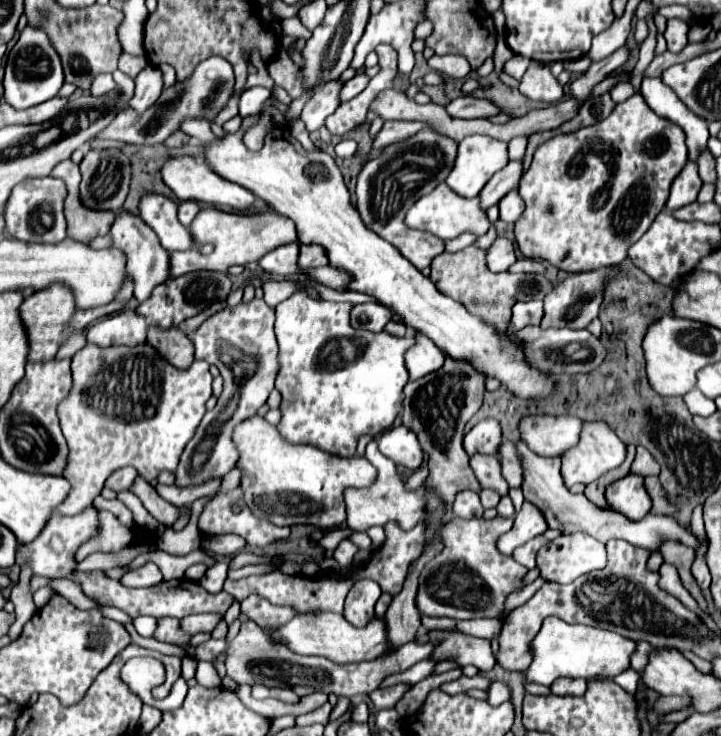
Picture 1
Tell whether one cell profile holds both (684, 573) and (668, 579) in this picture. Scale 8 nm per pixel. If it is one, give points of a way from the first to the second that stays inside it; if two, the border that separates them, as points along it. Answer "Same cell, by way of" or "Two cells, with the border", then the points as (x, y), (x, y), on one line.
Two cells, with the border (664, 562), (677, 568), (683, 587), (696, 599), (700, 608)

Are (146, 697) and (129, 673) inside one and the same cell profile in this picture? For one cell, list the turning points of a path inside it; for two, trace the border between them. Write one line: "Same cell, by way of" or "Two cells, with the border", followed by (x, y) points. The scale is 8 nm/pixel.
Same cell, by way of (141, 685)

